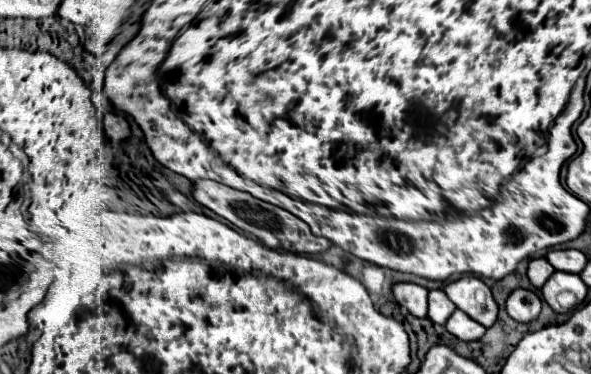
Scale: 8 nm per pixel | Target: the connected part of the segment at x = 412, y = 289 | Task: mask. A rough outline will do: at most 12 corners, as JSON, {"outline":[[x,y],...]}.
{"outline":[[395,284],[395,300],[413,316],[427,318],[427,294],[417,284]]}

